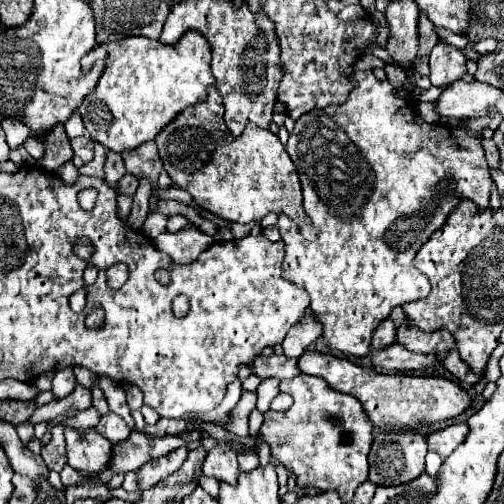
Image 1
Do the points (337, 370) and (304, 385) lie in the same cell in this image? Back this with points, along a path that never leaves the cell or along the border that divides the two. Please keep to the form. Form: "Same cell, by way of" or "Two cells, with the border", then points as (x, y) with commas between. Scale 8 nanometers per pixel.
Two cells, with the border (300, 372), (305, 375), (321, 377), (335, 391), (348, 393), (357, 398), (365, 408), (375, 431)

